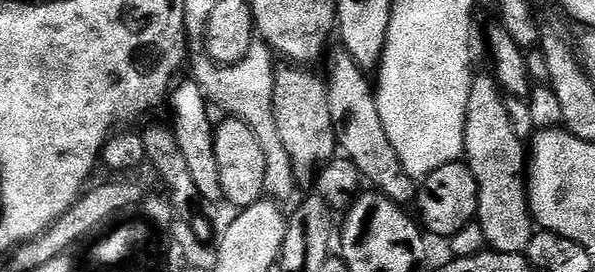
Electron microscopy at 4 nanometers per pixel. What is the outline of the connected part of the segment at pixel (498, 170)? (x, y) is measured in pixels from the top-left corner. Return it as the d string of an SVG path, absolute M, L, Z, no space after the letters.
M472 76L469 87L469 103L465 111L465 139L463 152L465 164L471 170L479 192L479 211L477 220L481 231L485 231L488 246L497 253L526 254L533 232L531 206L527 203L527 186L525 184L525 145L513 131L509 111L505 111L503 102L505 94L494 76Z

